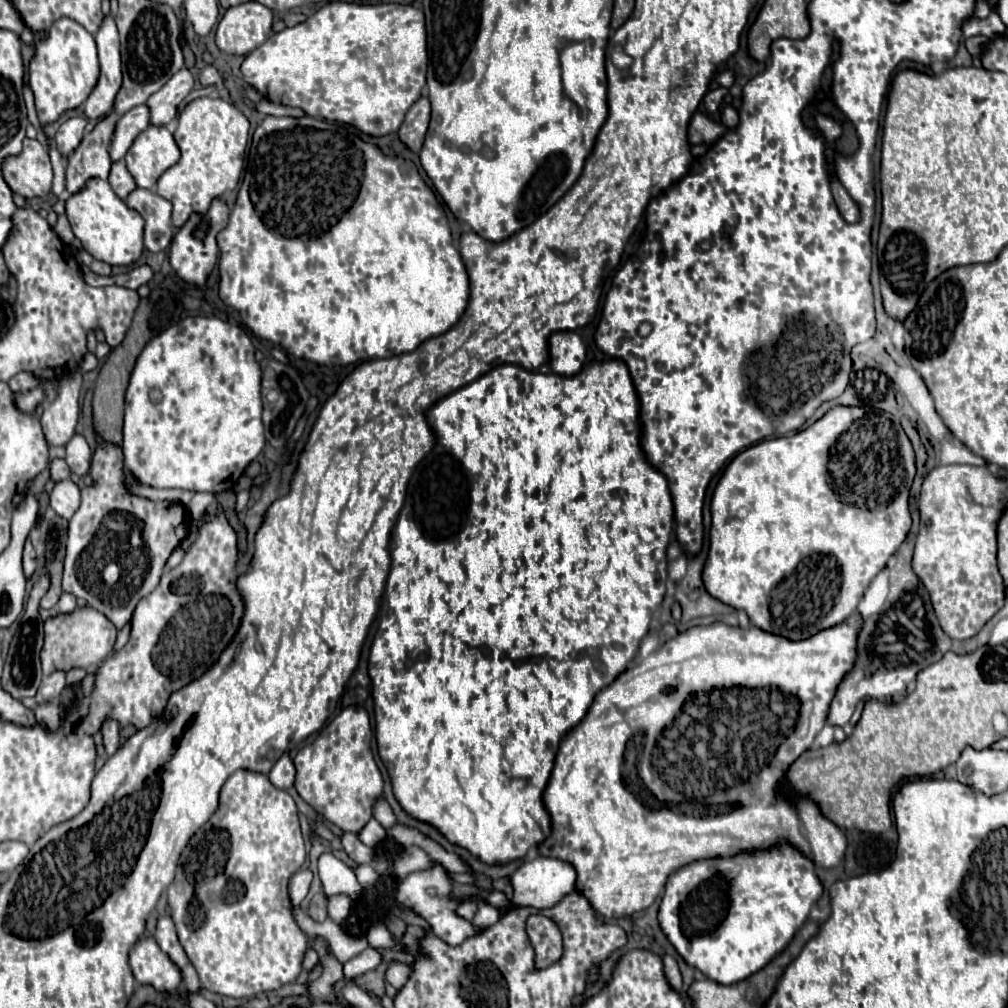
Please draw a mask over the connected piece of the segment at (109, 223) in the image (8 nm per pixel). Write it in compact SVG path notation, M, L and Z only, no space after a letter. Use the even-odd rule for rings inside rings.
M90 179L82 191L70 195L66 201L66 215L82 249L86 249L94 259L108 265L126 267L142 257L144 219L138 211L130 209L122 199L116 197L108 181Z

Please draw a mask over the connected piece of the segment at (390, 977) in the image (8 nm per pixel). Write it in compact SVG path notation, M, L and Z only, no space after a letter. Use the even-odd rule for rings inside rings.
M390 961L388 969L386 969L386 981L388 981L392 987L400 989L400 987L406 983L408 975L410 975L410 967L408 967L408 965L404 965L404 963L400 963L400 961Z

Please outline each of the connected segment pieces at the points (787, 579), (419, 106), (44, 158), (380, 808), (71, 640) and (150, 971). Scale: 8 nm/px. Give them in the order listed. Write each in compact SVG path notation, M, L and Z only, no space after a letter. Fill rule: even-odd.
M832 407L822 419L818 419L814 425L810 425L804 431L798 431L788 437L762 441L738 453L732 459L732 463L726 467L722 479L718 481L718 487L711 501L710 549L708 549L708 559L704 563L704 569L702 569L702 581L704 581L708 595L722 601L724 605L746 611L750 623L756 625L758 629L780 635L790 641L804 641L824 629L830 629L846 621L856 611L858 601L862 599L870 581L886 567L888 559L902 545L912 525L912 519L908 517L908 495L910 495L910 485L916 473L916 465L914 465L912 445L904 437L906 433L902 431L898 417L890 413L870 409L870 407Z
M420 97L406 113L406 119L398 131L400 141L412 151L418 153L424 145L424 135L428 129L428 119L430 119L430 103L426 97Z
M24 139L24 149L18 157L8 157L2 165L6 183L14 193L30 197L46 197L52 191L52 165L48 149L36 139Z
M378 799L374 803L374 819L378 819L378 823L384 827L384 829L390 829L396 825L396 817L390 809L390 805L384 801L384 799Z
M86 605L68 615L56 615L52 619L48 619L44 623L44 635L46 637L44 637L44 647L42 647L40 659L42 659L44 675L50 675L56 669L68 671L72 667L84 667L84 669L98 667L98 663L104 661L114 651L118 631L106 615L102 615L100 611Z
M154 937L138 939L130 951L130 967L138 983L154 985L162 993L174 993L182 981L180 969L166 957Z

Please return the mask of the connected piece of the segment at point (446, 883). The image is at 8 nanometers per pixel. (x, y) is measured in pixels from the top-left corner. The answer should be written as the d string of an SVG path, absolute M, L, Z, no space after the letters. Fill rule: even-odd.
M434 865L428 871L420 871L420 873L410 873L404 881L398 881L398 889L396 889L396 901L414 909L418 915L422 915L432 933L438 935L440 939L444 939L448 945L460 945L462 941L466 941L468 937L474 937L478 931L474 928L471 921L466 921L462 917L456 915L456 905L458 901L454 901L450 897L450 879L444 871L442 865Z

